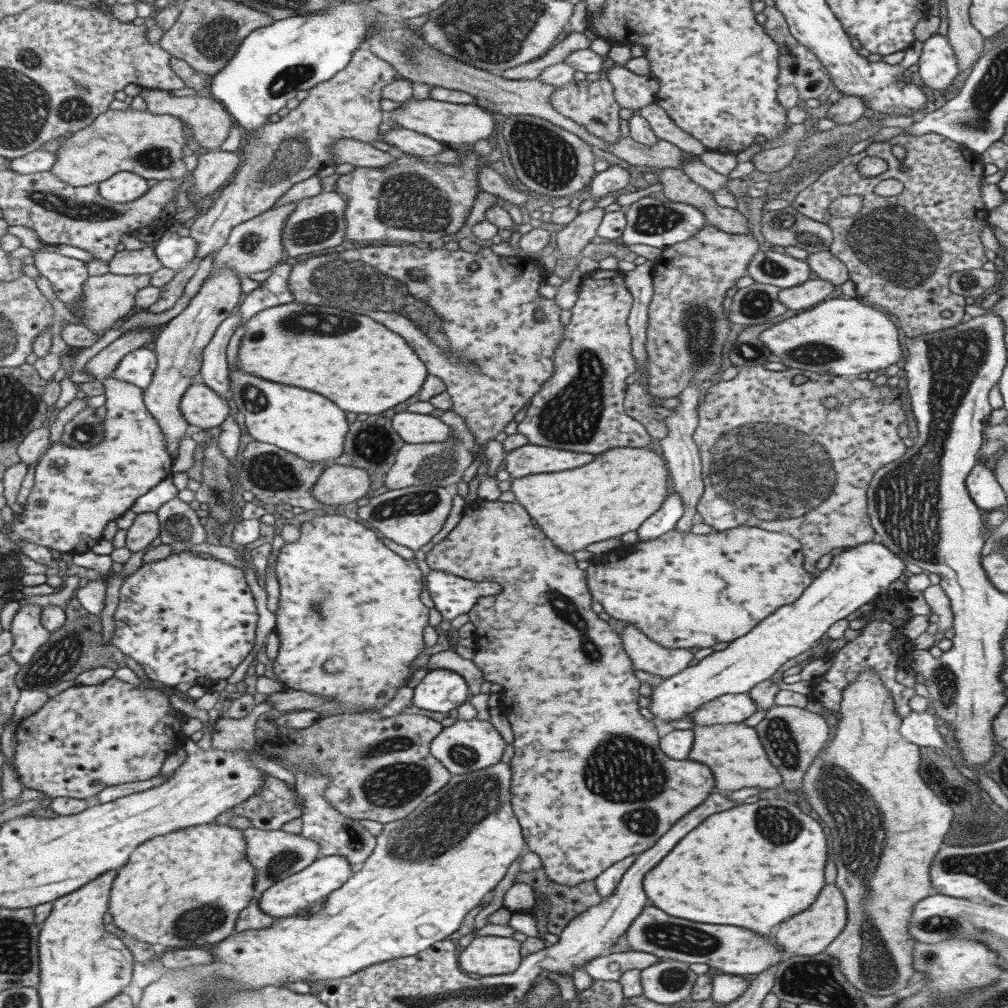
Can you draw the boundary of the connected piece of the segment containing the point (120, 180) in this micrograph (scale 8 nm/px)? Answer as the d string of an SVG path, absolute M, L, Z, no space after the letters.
M124 171L97 185L102 198L113 203L127 203L141 197L150 188L146 181L140 175Z

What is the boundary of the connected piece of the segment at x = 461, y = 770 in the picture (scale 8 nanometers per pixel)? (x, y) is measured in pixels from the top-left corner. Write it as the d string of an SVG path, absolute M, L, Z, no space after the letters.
M479 719L457 720L451 726L443 727L442 732L431 740L430 752L453 775L468 774L488 768L501 761L506 750L504 737L490 722Z

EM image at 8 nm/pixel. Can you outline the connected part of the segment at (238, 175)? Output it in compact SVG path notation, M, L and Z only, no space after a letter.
M368 48L356 49L352 53L349 63L330 80L326 80L326 82L312 88L309 91L310 94L300 102L297 108L290 110L278 122L262 126L252 138L245 140L244 145L241 147L243 162L235 171L230 182L220 190L218 198L214 201L214 206L206 214L202 214L194 222L190 222L192 226L190 226L188 234L197 242L197 257L188 268L185 268L183 272L176 271L175 277L168 284L161 287L160 298L151 307L148 307L149 312L160 314L160 312L166 312L166 310L174 308L174 304L184 294L186 282L196 272L202 258L212 252L214 254L221 246L224 246L232 229L270 210L273 204L292 188L293 184L310 178L320 168L335 164L332 161L332 144L334 142L344 138L356 139L364 143L379 140L381 136L378 129L382 124L382 110L380 107L382 90L395 81L397 77L396 69L389 62L378 58Z

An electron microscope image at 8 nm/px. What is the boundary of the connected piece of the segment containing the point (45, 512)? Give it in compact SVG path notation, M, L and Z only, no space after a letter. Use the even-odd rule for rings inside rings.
M104 378L106 396L106 416L103 420L104 434L102 442L90 449L64 446L61 440L54 443L38 462L35 468L34 486L23 506L23 511L15 515L8 538L21 548L21 540L27 540L59 553L81 554L91 551L103 538L102 532L108 522L117 520L143 494L160 484L172 474L174 458L166 450L165 438L160 425L148 412L143 399L143 389L138 385L117 378ZM38 502L46 502L38 507Z

